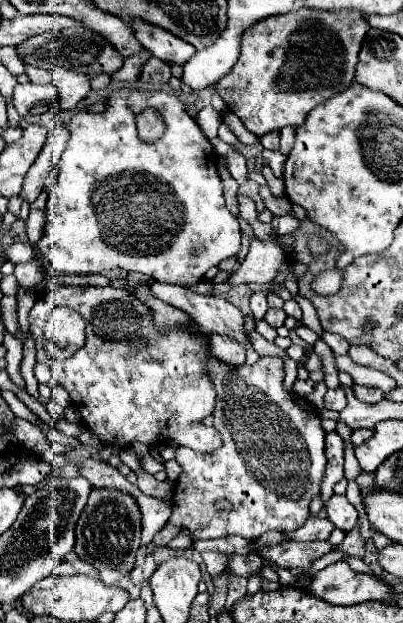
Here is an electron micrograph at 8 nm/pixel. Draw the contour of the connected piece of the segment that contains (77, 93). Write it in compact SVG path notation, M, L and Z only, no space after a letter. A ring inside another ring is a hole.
M64 68L54 70L54 80L60 90L60 108L72 110L84 100L90 92L90 78L84 74L76 74Z

